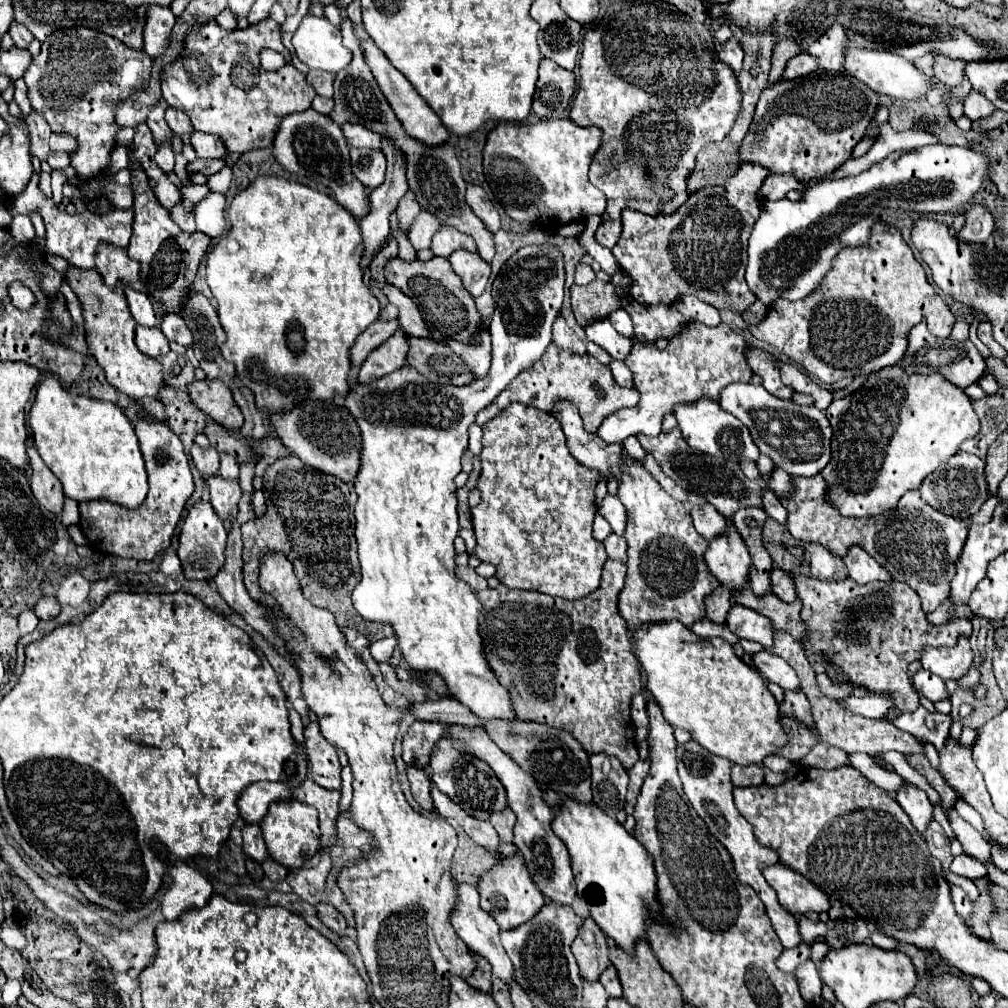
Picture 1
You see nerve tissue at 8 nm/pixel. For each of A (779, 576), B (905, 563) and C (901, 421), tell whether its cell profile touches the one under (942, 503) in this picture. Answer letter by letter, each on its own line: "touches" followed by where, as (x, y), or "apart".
A: apart
B: touches (938, 509)
C: touches (937, 467)

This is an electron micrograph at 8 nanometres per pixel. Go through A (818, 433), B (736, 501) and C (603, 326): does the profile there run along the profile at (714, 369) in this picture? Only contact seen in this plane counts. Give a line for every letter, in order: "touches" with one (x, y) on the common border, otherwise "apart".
A: touches (731, 383)
B: touches (648, 435)
C: touches (630, 351)

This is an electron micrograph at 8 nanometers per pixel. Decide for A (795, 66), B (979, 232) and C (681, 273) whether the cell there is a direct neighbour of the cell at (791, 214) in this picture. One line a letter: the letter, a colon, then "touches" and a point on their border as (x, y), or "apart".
A: apart
B: touches (966, 206)
C: touches (748, 255)

